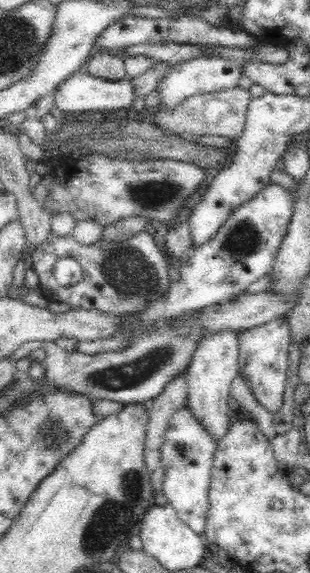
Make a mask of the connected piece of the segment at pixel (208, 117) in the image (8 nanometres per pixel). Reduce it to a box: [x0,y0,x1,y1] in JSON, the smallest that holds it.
[150,86,251,138]

